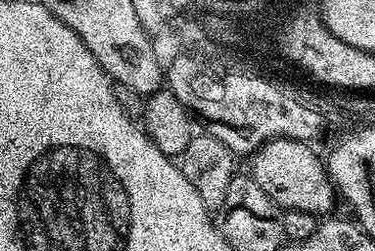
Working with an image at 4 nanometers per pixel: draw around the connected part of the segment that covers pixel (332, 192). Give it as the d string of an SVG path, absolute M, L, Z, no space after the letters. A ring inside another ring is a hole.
M274 139L259 148L250 160L251 178L261 185L261 189L265 189L265 193L269 193L269 197L284 212L300 211L323 217L337 203L335 185L327 174L324 160L313 148L311 143L302 143L296 139Z

